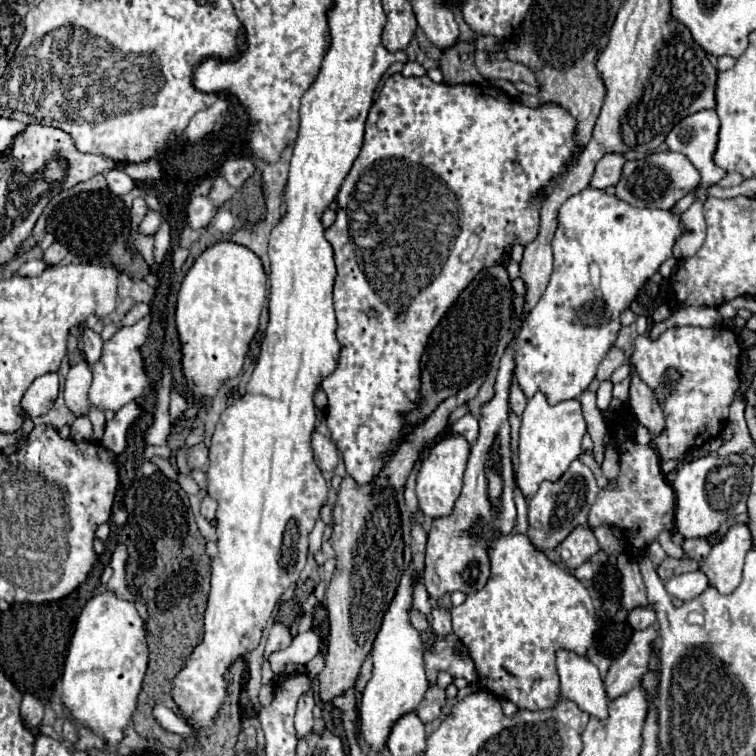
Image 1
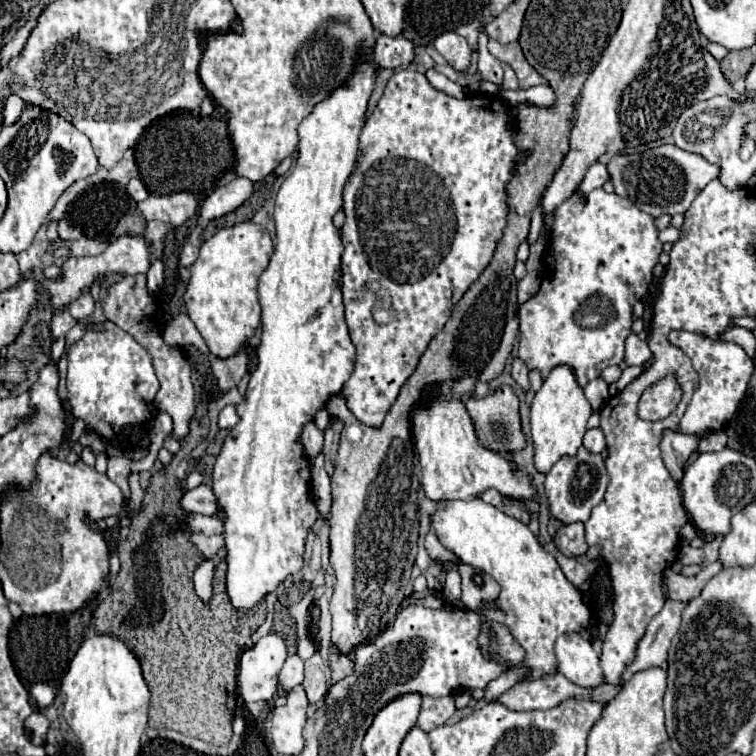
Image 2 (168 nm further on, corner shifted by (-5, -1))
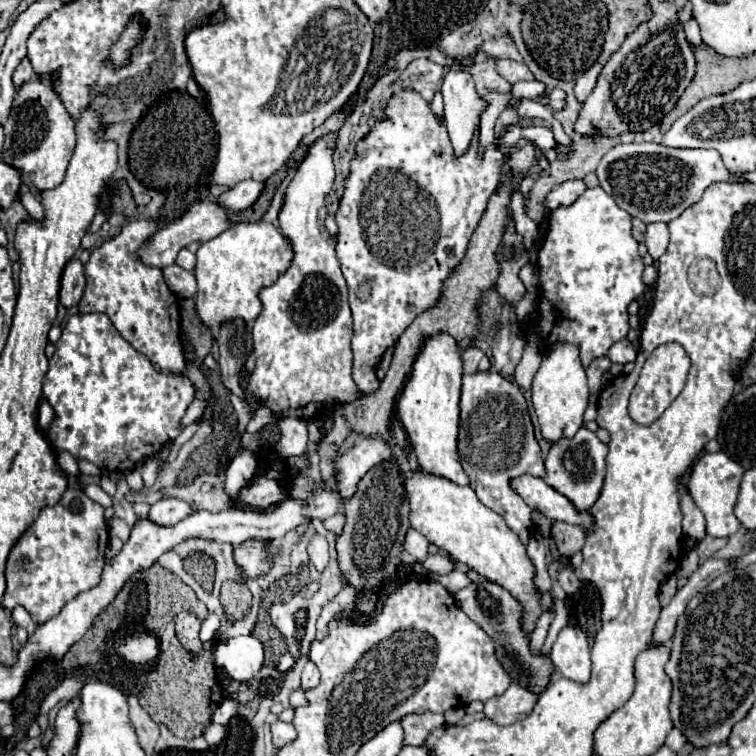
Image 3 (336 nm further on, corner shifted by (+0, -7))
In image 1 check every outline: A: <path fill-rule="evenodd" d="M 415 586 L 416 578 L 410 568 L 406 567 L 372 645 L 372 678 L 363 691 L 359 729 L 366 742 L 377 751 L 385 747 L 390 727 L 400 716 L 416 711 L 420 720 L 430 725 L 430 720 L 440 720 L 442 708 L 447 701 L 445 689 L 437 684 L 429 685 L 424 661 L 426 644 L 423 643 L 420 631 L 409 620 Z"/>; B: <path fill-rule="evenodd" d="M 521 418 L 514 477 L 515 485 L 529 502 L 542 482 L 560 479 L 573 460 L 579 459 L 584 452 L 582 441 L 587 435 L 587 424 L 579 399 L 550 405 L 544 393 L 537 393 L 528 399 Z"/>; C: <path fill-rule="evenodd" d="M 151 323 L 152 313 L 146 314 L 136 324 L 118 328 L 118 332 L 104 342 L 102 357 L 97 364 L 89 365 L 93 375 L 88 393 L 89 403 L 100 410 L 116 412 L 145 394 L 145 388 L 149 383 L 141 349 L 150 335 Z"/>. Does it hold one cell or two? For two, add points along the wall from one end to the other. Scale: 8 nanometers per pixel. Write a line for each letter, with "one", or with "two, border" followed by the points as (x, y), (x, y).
A: two, border (429, 685), (423, 698), (415, 710)
B: one
C: one

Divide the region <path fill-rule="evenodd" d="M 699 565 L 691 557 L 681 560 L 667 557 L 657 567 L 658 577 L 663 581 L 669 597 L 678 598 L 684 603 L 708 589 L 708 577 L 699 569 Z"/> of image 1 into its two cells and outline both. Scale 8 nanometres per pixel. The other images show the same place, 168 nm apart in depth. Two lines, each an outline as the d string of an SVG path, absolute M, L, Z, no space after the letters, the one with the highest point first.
M667 557L664 562L657 567L657 573L658 577L660 577L662 581L665 581L669 580L669 578L674 578L674 576L680 576L680 574L694 572L699 569L699 565L700 563L691 557L681 560Z
M700 569L669 578L663 584L669 597L678 598L683 603L697 598L709 587L708 577Z

